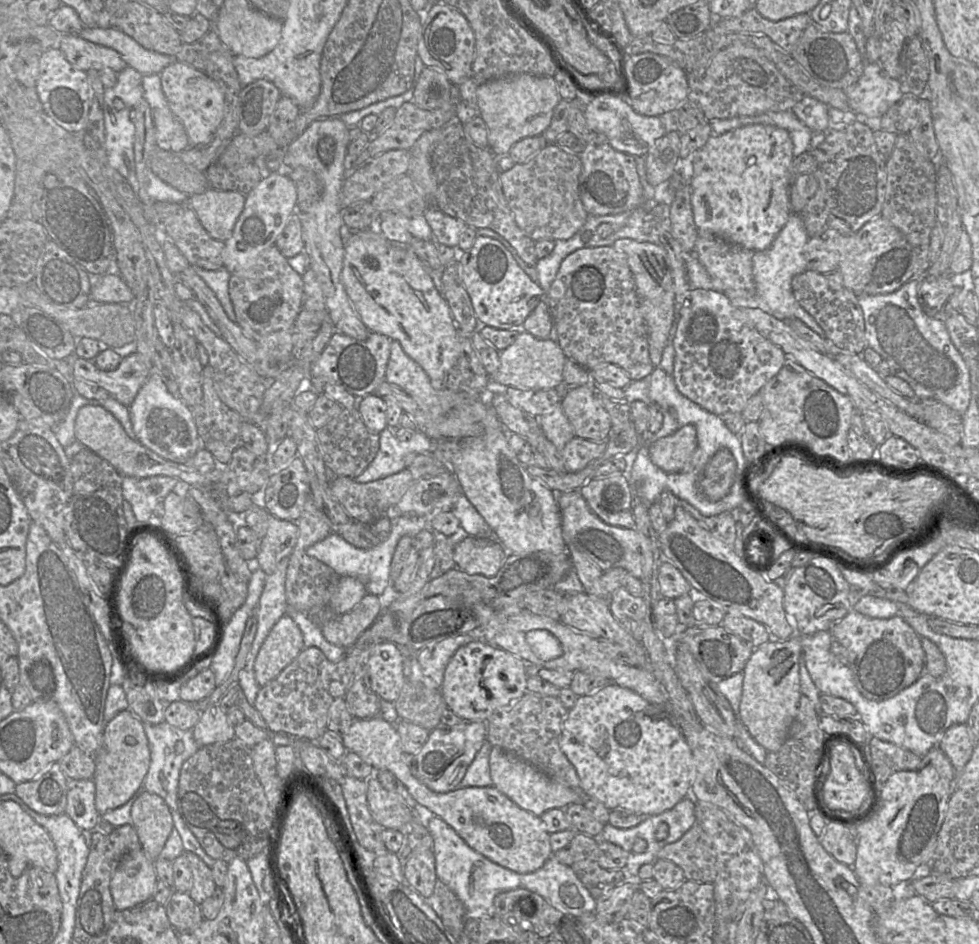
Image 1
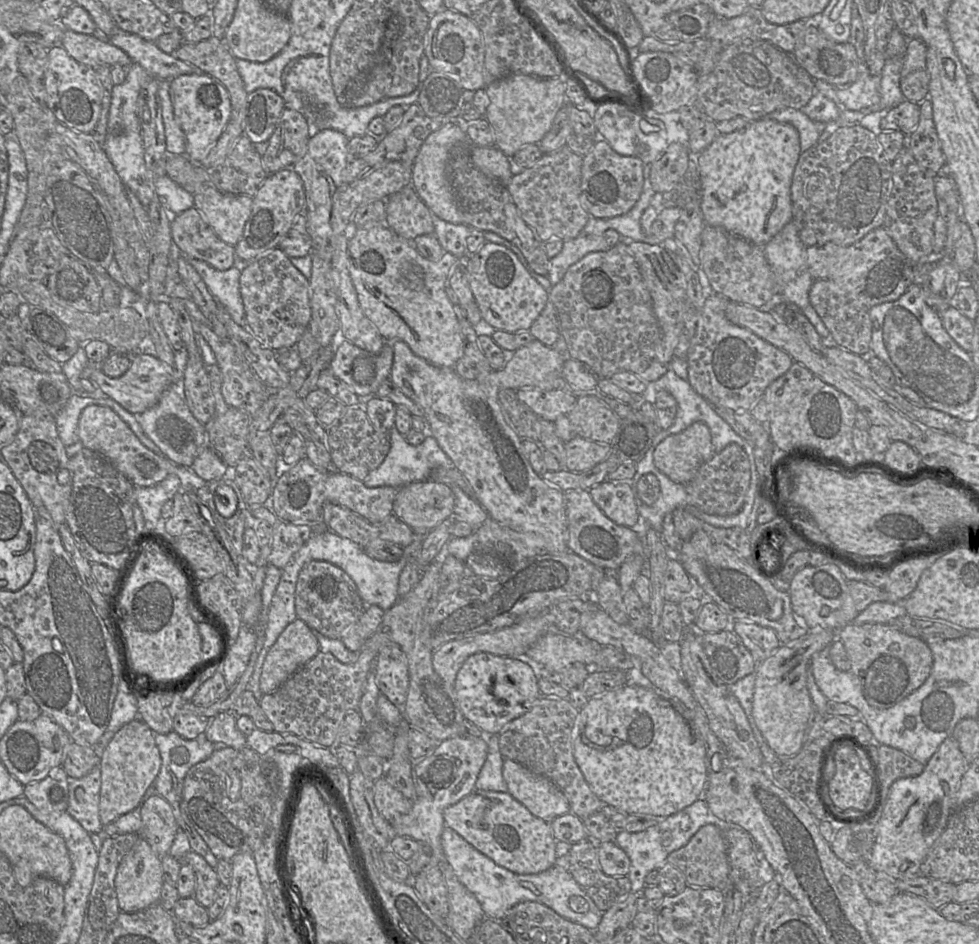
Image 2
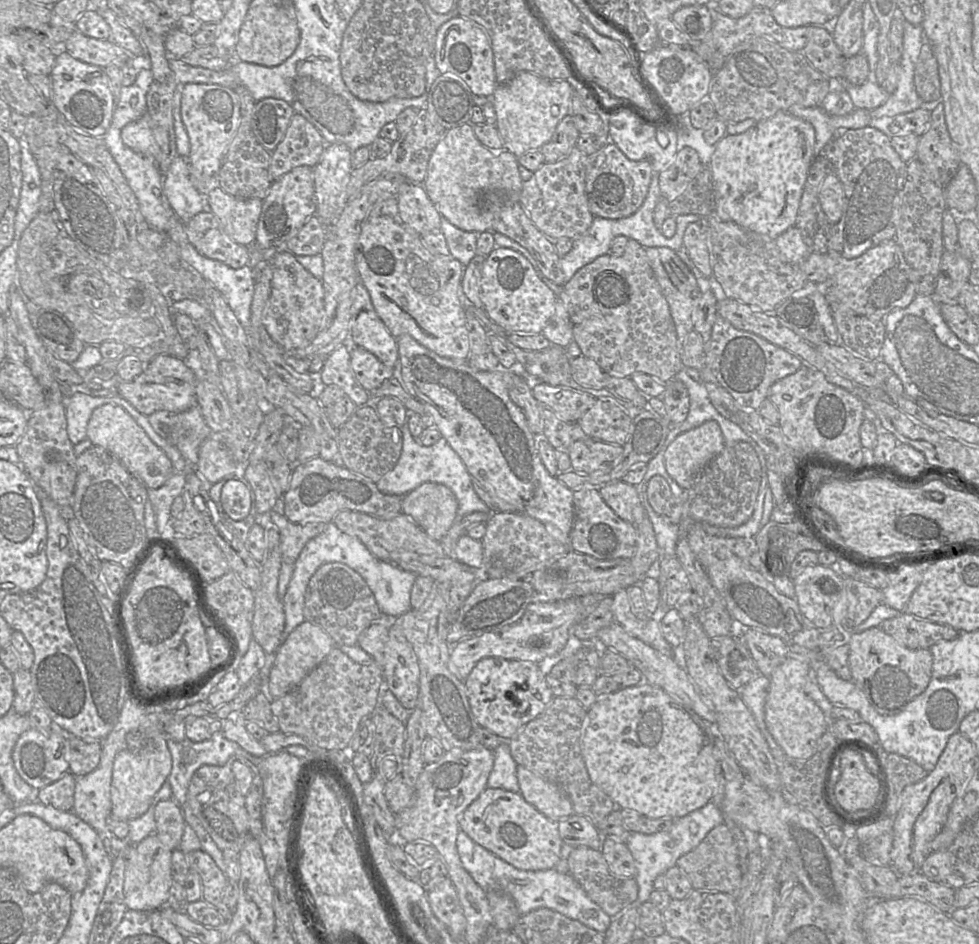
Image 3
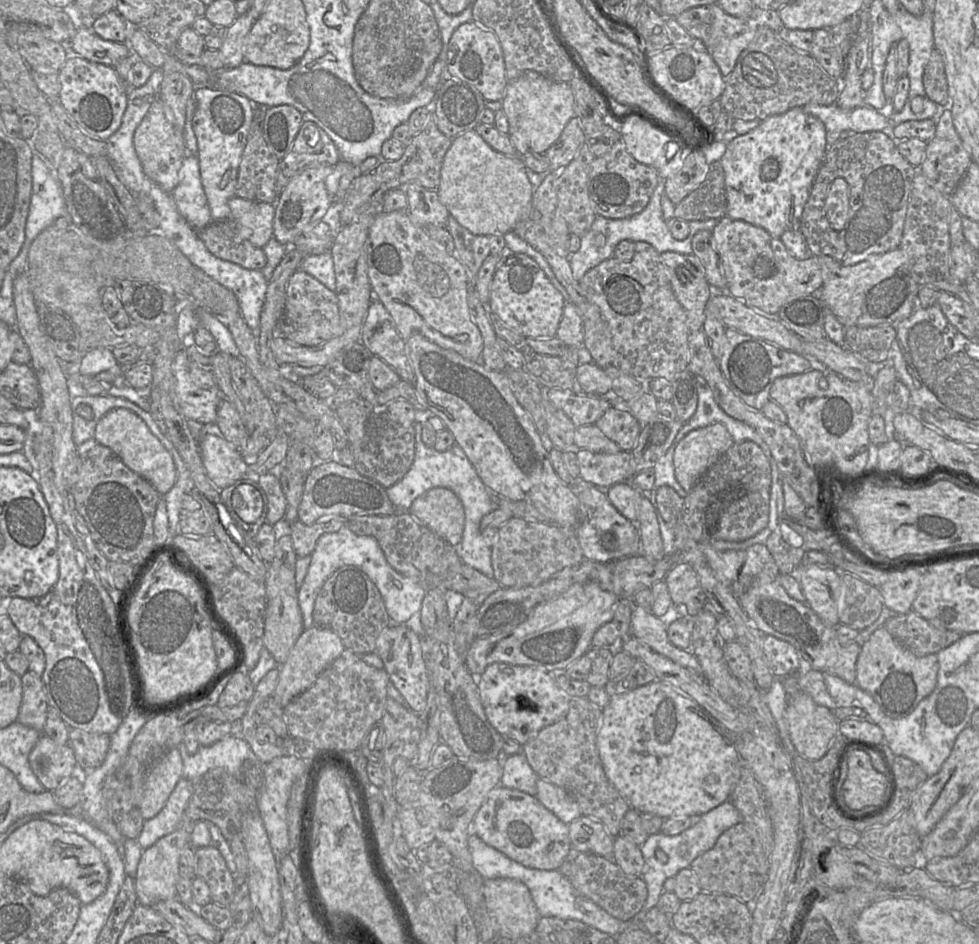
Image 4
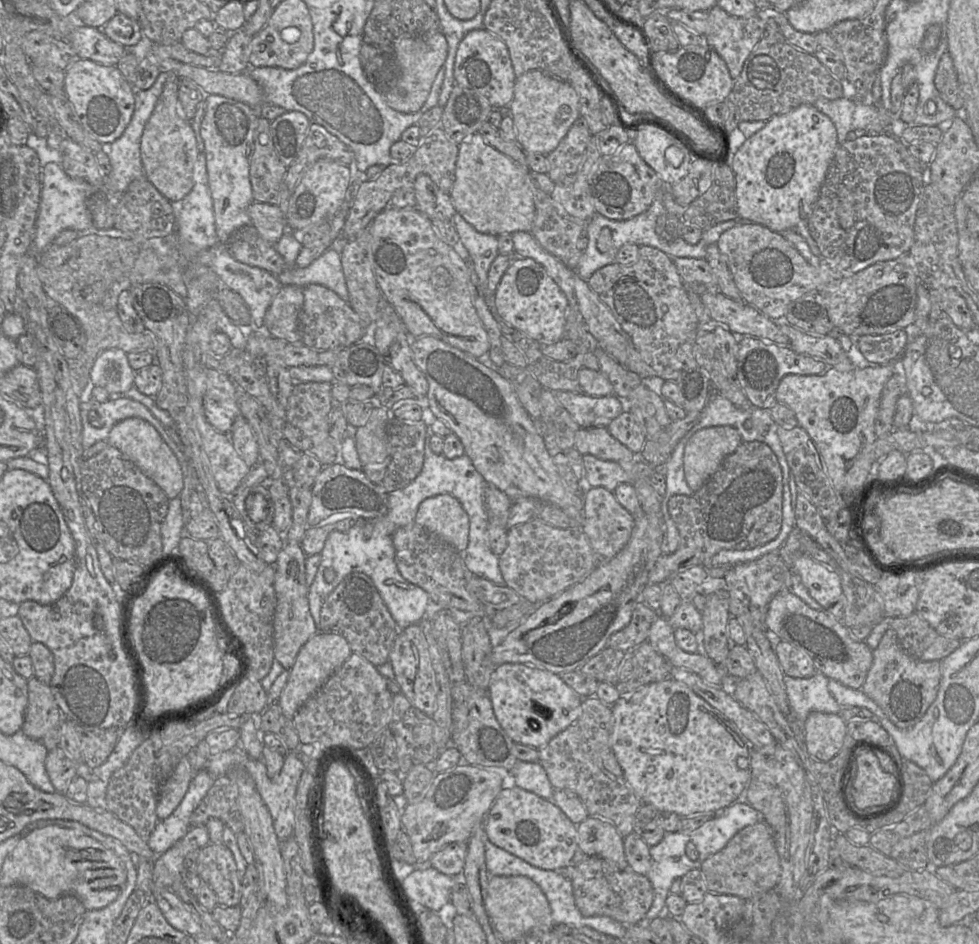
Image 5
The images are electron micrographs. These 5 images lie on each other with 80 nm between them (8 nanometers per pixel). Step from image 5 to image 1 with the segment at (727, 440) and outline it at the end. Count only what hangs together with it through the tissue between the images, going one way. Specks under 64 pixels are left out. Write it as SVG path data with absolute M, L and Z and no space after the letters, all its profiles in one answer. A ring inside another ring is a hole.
M686 425L649 445L652 463L666 473L682 472L697 448L697 431Z

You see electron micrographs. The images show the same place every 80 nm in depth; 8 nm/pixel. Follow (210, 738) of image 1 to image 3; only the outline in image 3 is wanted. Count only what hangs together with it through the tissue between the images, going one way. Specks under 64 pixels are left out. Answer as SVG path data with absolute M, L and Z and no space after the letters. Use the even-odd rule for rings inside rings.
M238 711L221 721L221 733L226 739L235 742L245 752L253 756L263 757L267 755L268 752L261 742L257 741L246 730L247 722L246 717Z

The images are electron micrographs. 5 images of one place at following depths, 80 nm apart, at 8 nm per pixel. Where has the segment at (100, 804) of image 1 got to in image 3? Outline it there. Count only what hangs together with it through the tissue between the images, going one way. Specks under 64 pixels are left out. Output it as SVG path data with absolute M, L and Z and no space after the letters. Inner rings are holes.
M154 736L152 742L149 742L140 750L125 749L118 753L113 763L110 799L111 816L117 820L130 821L145 814L153 805L153 798L167 782L172 769L172 757L167 746L165 736Z

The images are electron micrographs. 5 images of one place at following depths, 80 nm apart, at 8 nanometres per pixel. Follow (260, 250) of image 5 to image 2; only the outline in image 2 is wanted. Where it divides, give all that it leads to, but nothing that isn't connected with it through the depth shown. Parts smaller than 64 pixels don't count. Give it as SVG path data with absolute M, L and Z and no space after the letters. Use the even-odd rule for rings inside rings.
M194 207L172 216L171 234L185 257L204 261L217 270L238 264L234 246L223 242Z

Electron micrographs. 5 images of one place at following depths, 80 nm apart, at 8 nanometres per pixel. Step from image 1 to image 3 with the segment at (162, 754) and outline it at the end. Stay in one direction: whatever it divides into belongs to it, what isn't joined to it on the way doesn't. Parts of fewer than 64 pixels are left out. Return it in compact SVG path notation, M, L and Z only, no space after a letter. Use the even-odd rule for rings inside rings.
M221 732L215 733L209 739L201 742L192 742L188 739L181 742L167 740L167 746L172 757L172 769L167 780L172 790L170 800L174 801L182 809L186 824L193 828L200 840L201 849L208 853L213 858L217 866L223 871L223 873L225 873L223 852L217 847L215 842L203 828L197 816L193 813L193 810L187 802L187 789L193 774L203 765L223 766L233 756L240 755L241 757L249 759L260 771L261 758L245 752L238 744L226 739Z

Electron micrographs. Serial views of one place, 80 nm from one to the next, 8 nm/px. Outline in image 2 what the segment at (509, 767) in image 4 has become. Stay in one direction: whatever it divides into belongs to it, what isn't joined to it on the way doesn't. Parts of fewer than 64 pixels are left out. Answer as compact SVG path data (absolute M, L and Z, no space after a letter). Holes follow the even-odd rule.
M487 734L487 745L487 758L476 781L476 789L508 792L503 777L505 758L499 747L498 734Z

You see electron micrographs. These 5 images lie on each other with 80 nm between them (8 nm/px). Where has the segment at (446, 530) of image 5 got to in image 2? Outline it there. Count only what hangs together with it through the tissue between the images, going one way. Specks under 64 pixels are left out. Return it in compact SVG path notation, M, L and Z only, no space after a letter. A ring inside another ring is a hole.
M424 480L399 489L393 513L415 532L425 534L454 515L455 495L446 483Z

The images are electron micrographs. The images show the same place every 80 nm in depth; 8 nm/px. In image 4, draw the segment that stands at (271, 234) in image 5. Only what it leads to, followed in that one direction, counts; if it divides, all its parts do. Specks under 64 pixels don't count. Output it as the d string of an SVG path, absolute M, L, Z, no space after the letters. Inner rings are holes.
M233 197L229 200L230 218L248 229L250 242L262 248L273 237L275 209L272 204Z

